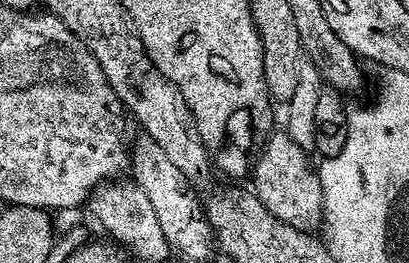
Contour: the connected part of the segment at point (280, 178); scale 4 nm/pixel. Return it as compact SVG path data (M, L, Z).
M284 132L271 133L254 160L252 190L276 220L284 220L284 224L292 224L297 230L314 232L322 226L322 185L317 169L310 167L306 158L309 158L307 151L302 150L296 140Z

